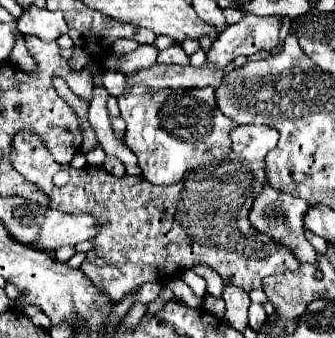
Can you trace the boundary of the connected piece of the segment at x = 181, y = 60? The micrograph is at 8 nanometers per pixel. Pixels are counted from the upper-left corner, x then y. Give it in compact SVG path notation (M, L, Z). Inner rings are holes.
M171 46L159 52L159 64L189 64L189 56L183 52L181 46Z

